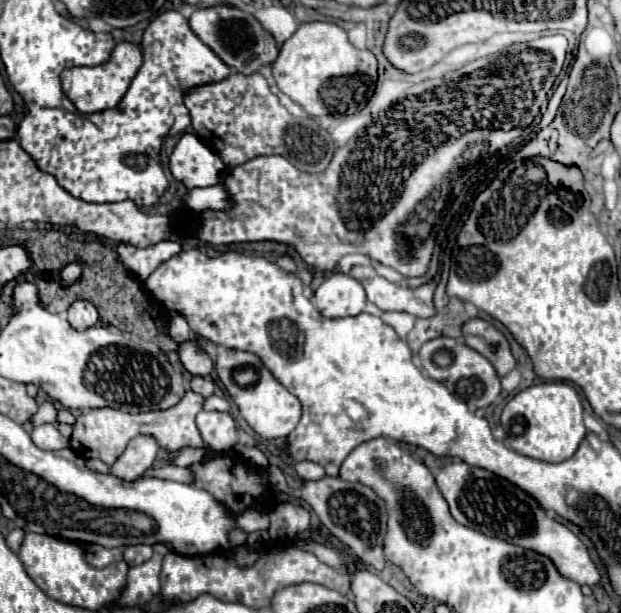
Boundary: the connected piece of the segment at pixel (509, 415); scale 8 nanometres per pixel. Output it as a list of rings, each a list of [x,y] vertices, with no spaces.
[[[546,381],[516,393],[504,407],[500,423],[506,431],[506,441],[514,451],[532,459],[560,463],[570,459],[586,437],[582,413],[580,395],[572,385],[564,381]]]

